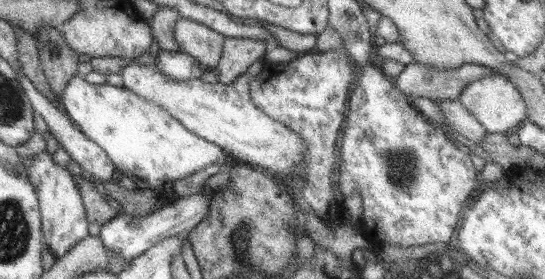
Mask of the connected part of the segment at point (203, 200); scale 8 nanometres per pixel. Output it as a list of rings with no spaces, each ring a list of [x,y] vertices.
[[[202,190],[199,193],[174,200],[172,204],[165,205],[161,209],[142,216],[122,212],[102,223],[98,239],[120,258],[131,261],[167,238],[189,234],[198,223],[201,223],[203,218],[207,217],[210,201],[211,195],[206,195]]]

